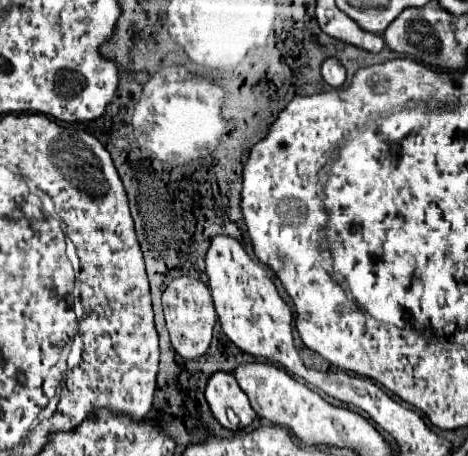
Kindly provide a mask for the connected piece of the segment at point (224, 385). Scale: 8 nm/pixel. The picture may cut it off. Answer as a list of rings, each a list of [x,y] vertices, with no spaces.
[[[215,372],[209,378],[207,390],[205,390],[205,398],[211,406],[213,416],[217,418],[217,422],[227,428],[227,430],[237,430],[229,418],[227,418],[227,410],[235,412],[235,416],[239,418],[239,428],[247,428],[255,418],[255,410],[251,408],[245,392],[239,388],[237,380],[233,378],[233,374],[227,372]]]

